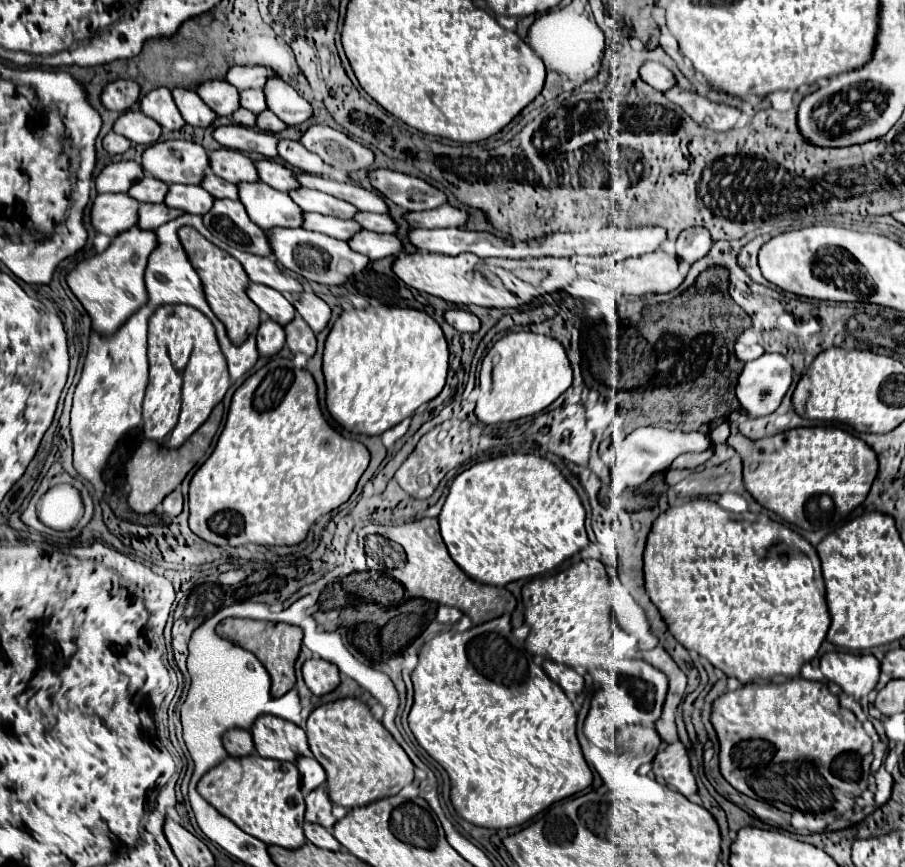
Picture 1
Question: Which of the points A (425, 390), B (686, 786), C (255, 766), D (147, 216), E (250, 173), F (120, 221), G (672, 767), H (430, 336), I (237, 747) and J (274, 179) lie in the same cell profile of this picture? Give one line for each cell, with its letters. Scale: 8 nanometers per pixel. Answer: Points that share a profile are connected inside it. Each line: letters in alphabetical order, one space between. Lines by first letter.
A H
B G
C
D
E
F
I
J

